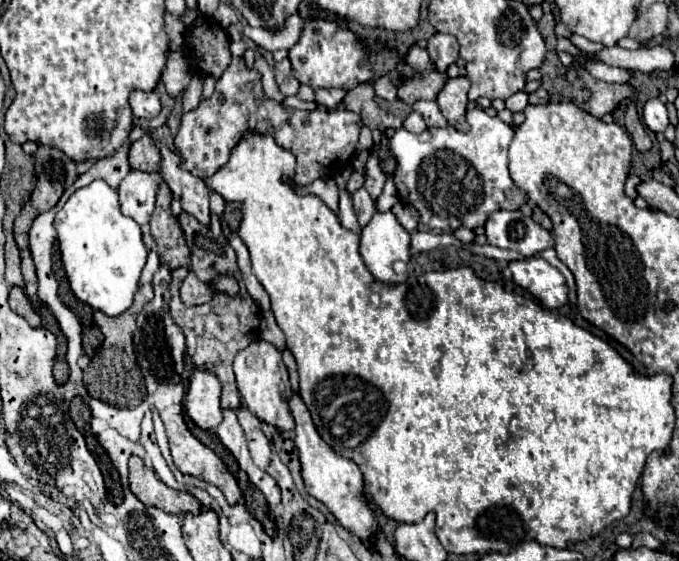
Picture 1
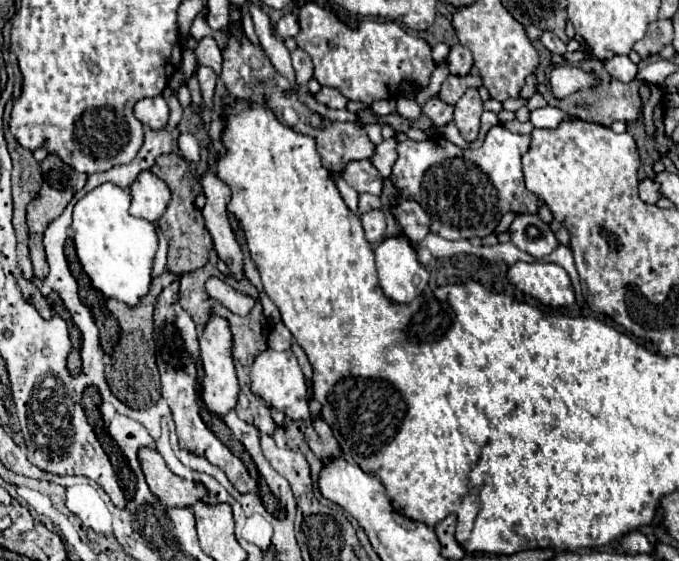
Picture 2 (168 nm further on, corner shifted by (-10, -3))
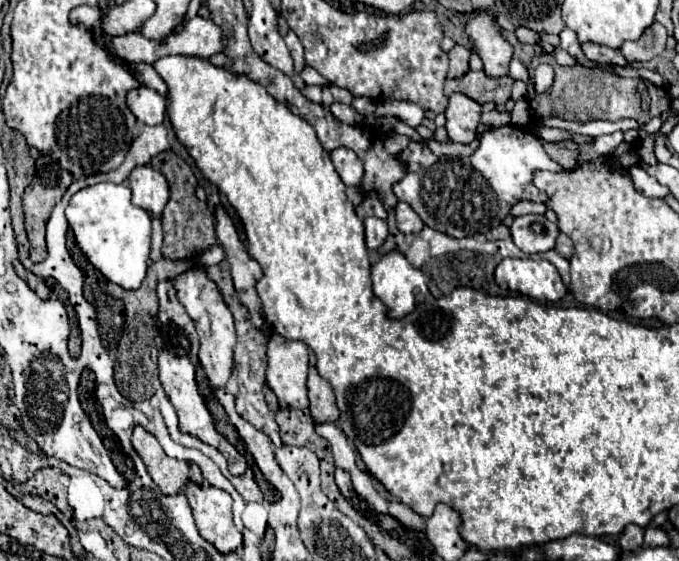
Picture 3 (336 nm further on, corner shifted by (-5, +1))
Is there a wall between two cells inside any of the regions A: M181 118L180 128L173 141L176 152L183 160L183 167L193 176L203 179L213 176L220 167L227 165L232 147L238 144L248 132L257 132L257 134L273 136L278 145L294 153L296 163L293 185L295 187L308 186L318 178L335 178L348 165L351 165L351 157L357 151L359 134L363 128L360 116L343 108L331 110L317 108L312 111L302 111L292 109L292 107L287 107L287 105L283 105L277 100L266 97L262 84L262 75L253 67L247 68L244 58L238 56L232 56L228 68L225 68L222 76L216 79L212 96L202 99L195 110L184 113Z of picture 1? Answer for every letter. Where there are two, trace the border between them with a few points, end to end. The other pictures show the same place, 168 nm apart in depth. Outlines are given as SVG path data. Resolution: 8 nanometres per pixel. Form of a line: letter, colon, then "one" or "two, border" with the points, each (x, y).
A: one

